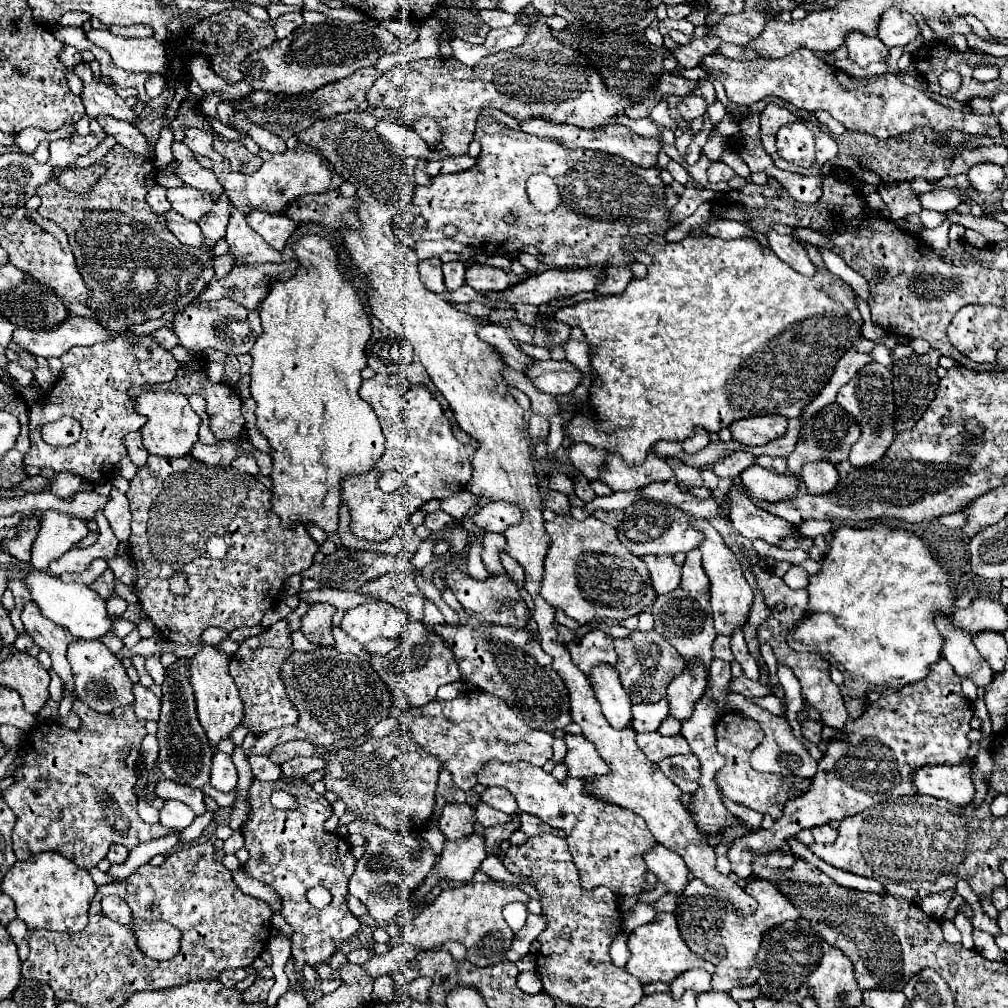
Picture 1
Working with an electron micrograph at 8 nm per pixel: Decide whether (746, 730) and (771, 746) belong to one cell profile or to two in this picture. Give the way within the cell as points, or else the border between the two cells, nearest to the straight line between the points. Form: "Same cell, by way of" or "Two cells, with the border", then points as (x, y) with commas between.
Two cells, with the border (727, 711), (742, 714), (749, 720), (753, 719), (765, 733), (762, 743), (751, 754), (751, 764), (753, 767)

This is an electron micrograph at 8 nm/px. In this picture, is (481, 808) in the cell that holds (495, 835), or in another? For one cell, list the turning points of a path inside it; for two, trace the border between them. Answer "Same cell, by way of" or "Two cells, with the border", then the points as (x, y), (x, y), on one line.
Two cells, with the border (486, 828), (493, 826), (507, 826), (508, 823), (511, 823), (513, 821), (513, 816)

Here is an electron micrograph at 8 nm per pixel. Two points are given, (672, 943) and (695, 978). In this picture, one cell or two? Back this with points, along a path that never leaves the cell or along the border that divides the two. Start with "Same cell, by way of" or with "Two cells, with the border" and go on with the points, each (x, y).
Two cells, with the border (669, 984), (676, 977), (690, 969), (705, 969), (709, 970), (712, 974)

